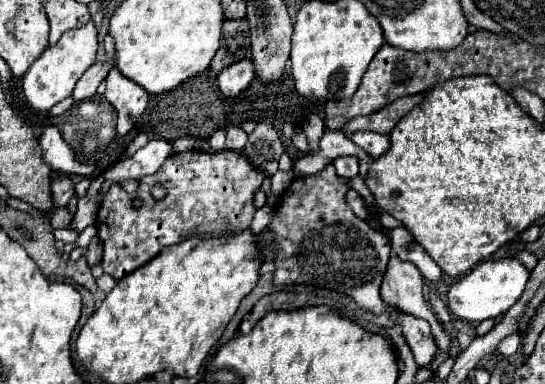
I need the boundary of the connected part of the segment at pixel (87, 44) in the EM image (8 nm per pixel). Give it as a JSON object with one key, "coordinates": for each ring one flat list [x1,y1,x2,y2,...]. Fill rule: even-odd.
{"coordinates":[[90,20,86,26,78,28,78,30,70,30,66,32,58,44,50,46,48,50,42,52,42,56,30,66,30,70,24,74,22,78,22,92,26,102,34,108,34,110,50,110,54,104,62,102,64,98,68,98,76,86,76,82,80,80,80,76,90,68,90,64,94,64,98,50,98,30,94,22]]}

